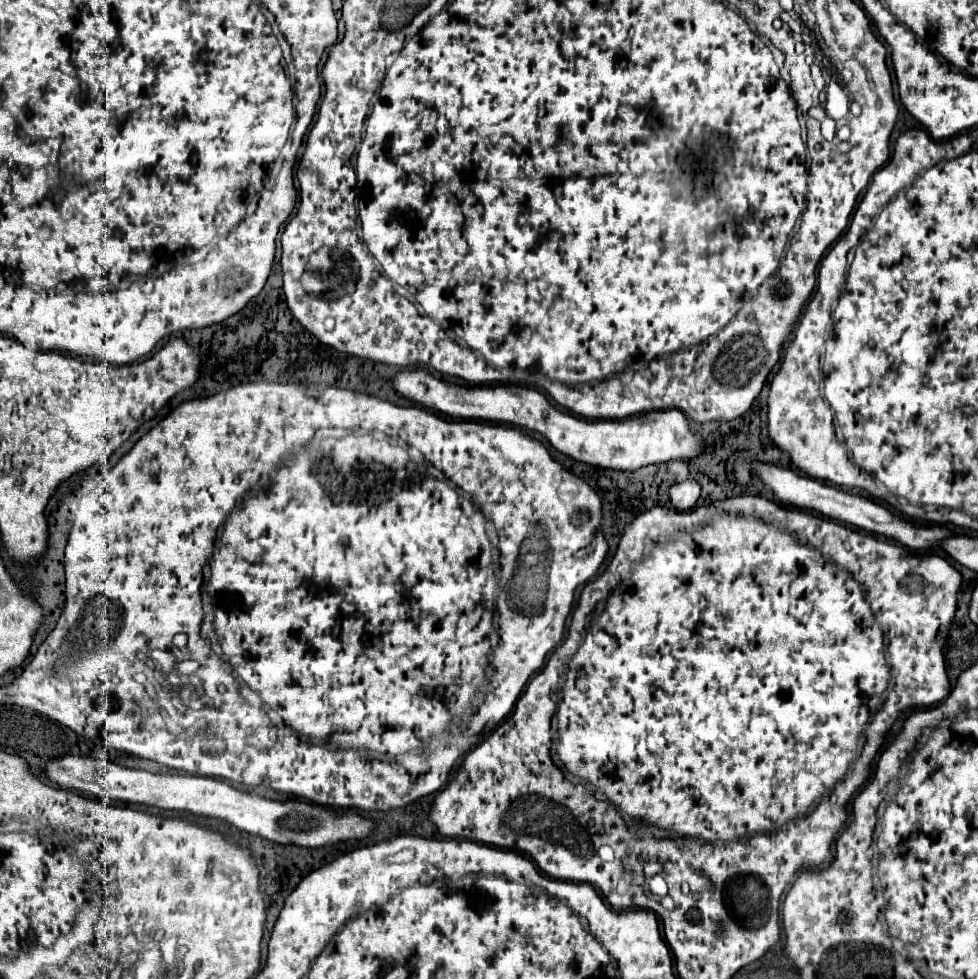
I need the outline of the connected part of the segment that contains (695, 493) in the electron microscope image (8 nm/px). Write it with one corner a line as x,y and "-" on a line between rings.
684,481
684,483
676,483
670,487
670,503
676,511
694,509
698,497
700,497
698,481

